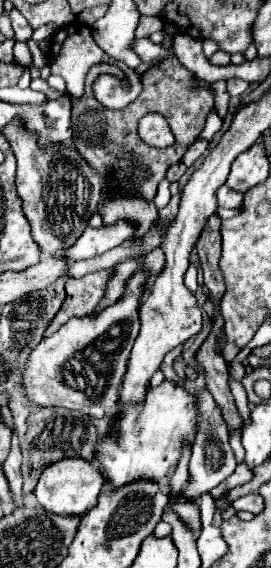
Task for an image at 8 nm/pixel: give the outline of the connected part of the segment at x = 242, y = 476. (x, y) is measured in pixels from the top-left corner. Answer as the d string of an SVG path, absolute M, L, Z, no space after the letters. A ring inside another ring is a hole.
M240 463L237 465L235 471L231 476L229 476L229 478L225 479L221 482L221 484L211 490L211 496L215 500L225 492L237 487L238 485L243 485L249 482L252 478L252 471L245 465L245 463Z

